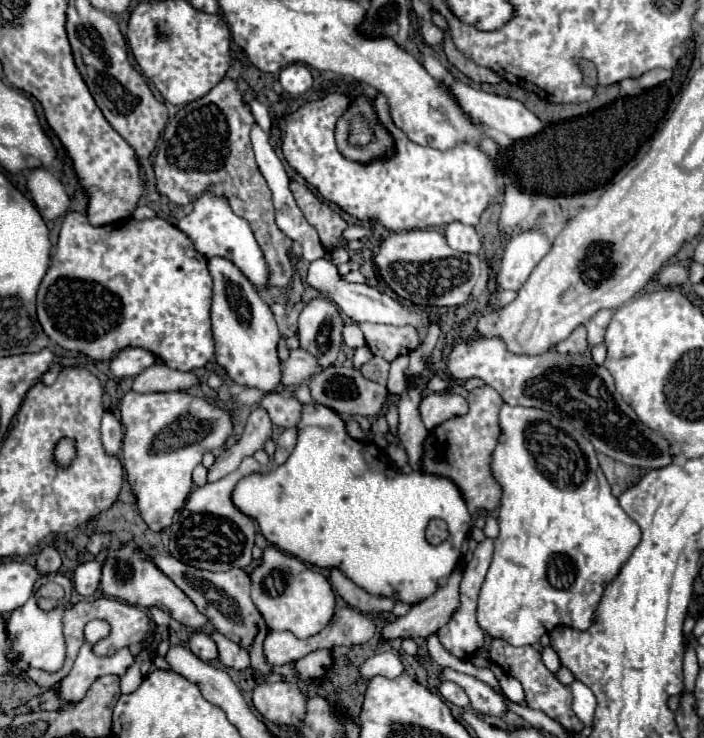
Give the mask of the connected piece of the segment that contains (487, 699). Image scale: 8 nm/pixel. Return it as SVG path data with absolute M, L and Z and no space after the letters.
M445 668L443 674L441 674L441 680L457 682L467 692L467 696L471 698L471 706L477 714L499 716L499 718L507 714L505 696L501 692L497 692L495 688L491 688L489 684L477 680L475 676L467 676L467 674L455 672L451 668Z

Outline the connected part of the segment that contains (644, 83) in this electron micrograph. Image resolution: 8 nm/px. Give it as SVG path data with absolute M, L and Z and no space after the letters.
M655 68L651 72L645 72L637 82L641 88L655 88L659 86L661 82L669 80L671 78L671 70L663 70L663 68Z

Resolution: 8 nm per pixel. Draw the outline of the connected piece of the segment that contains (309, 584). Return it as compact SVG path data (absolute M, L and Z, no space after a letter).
M273 546L265 548L261 564L251 572L251 598L269 630L289 630L297 638L309 638L321 632L335 610L335 594L327 578L307 568L299 558Z

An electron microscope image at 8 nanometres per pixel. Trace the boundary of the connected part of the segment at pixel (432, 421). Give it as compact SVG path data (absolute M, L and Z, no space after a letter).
M443 392L443 394L427 394L419 406L421 420L427 430L433 430L441 422L467 414L467 400L459 394Z

